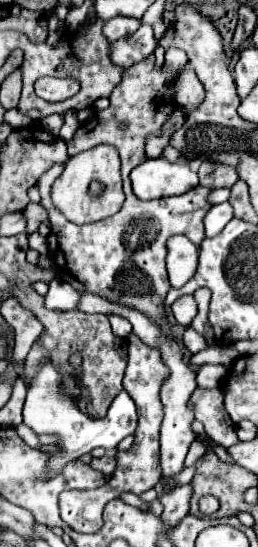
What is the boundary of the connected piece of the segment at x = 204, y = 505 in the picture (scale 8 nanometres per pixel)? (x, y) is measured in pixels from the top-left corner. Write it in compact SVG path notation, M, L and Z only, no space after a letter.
M204 495L204 497L198 499L198 509L200 509L202 513L206 513L206 515L214 513L218 507L220 507L220 503L218 503L218 499L212 497L212 495Z

